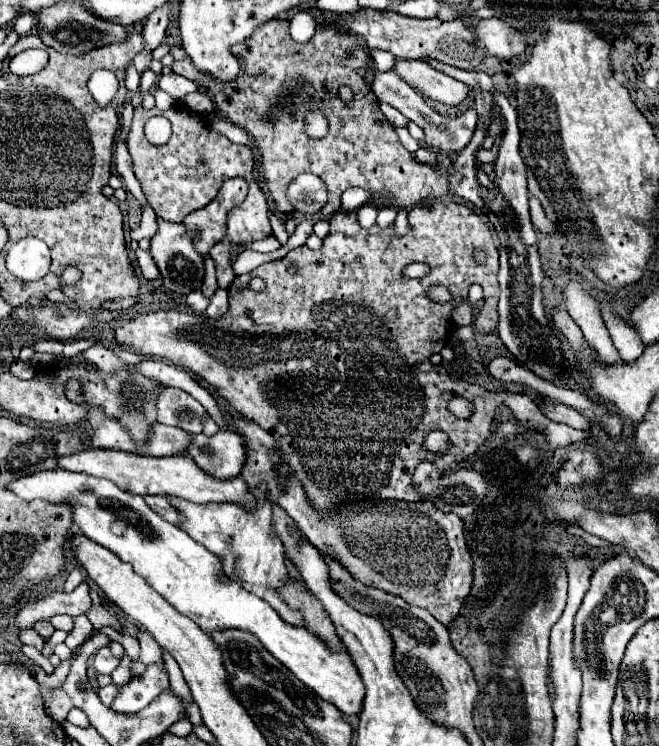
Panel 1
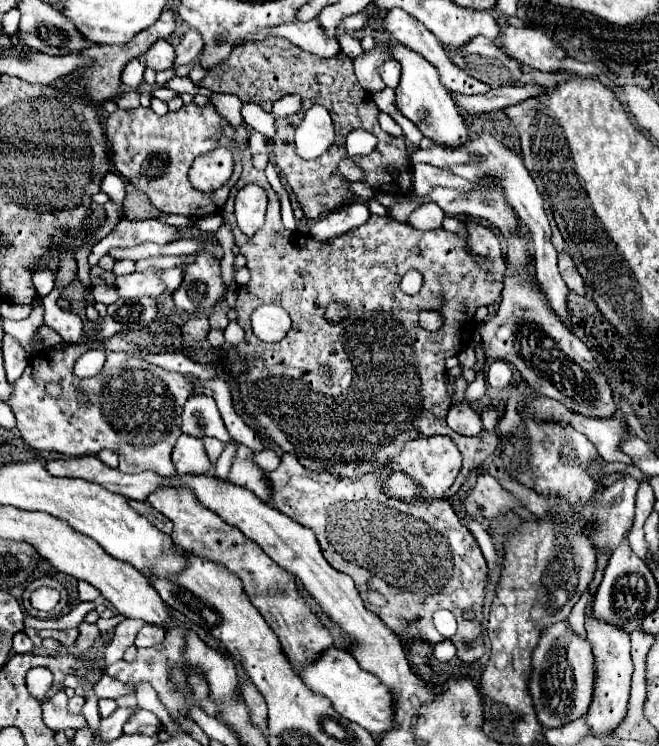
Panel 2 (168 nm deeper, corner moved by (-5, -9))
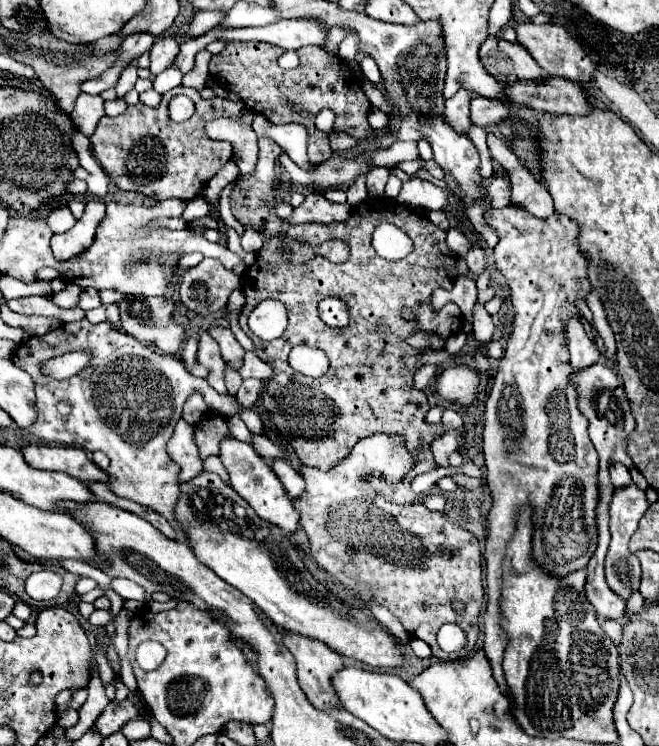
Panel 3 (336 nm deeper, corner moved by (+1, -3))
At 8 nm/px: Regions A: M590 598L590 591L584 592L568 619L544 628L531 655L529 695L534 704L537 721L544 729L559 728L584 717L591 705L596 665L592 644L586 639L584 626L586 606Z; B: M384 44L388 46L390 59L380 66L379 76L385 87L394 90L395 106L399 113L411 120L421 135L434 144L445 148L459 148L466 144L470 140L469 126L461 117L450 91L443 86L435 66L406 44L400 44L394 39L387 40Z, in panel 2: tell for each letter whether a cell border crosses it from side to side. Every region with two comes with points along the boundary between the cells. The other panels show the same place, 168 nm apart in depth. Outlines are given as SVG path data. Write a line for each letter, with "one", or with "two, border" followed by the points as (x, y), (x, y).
A: two, border (568, 619), (567, 622), (571, 629), (581, 638), (585, 639)
B: two, border (390, 59), (394, 59), (400, 68), (395, 90)

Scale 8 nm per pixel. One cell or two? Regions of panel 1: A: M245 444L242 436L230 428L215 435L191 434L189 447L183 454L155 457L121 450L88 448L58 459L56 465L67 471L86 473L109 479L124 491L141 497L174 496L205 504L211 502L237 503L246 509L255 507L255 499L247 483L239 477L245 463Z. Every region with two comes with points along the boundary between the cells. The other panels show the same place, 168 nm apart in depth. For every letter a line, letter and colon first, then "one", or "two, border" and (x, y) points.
A: two, border (183, 454), (187, 454), (197, 466), (214, 478), (225, 481), (235, 476), (238, 477)

